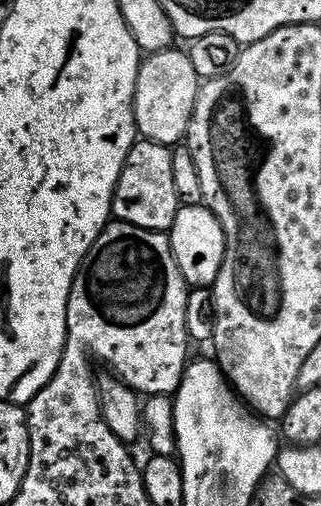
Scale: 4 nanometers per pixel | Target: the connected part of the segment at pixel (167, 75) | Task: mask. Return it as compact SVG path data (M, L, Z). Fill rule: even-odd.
M186 50L150 52L140 62L135 92L131 98L135 129L151 143L174 145L186 136L193 113L193 105L199 96L201 76L193 69L193 61Z

